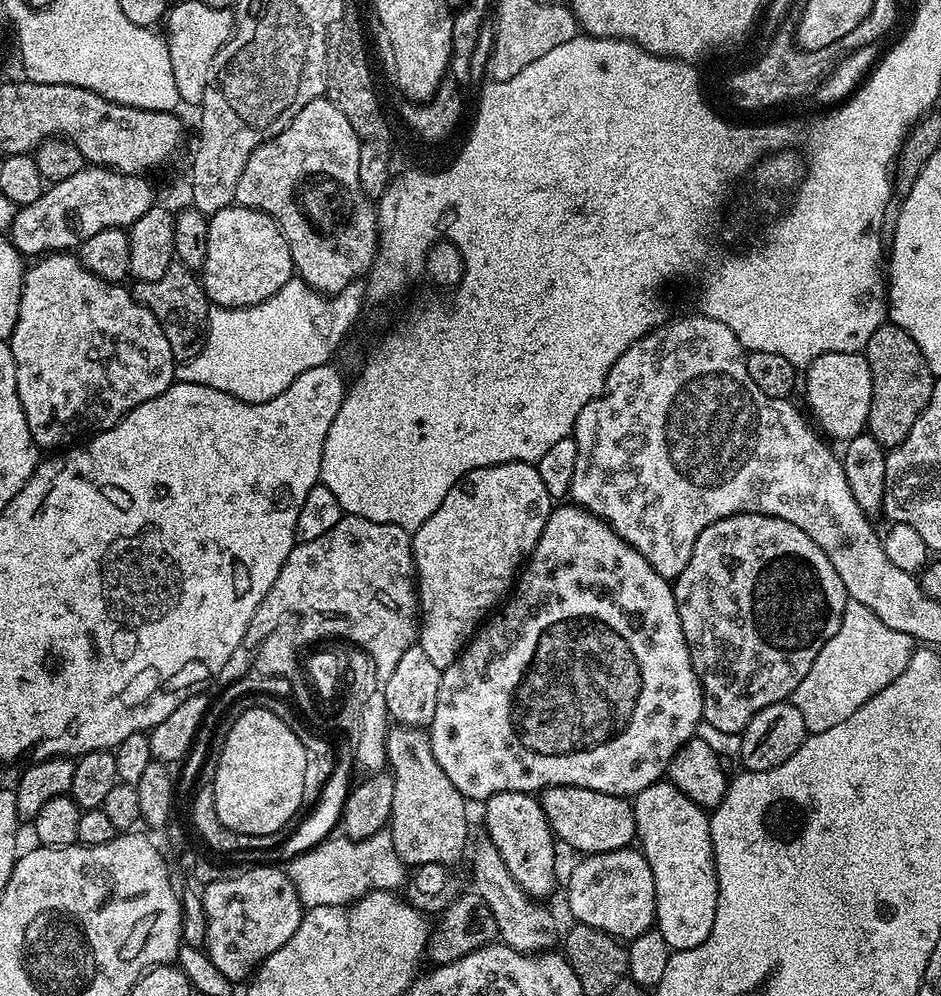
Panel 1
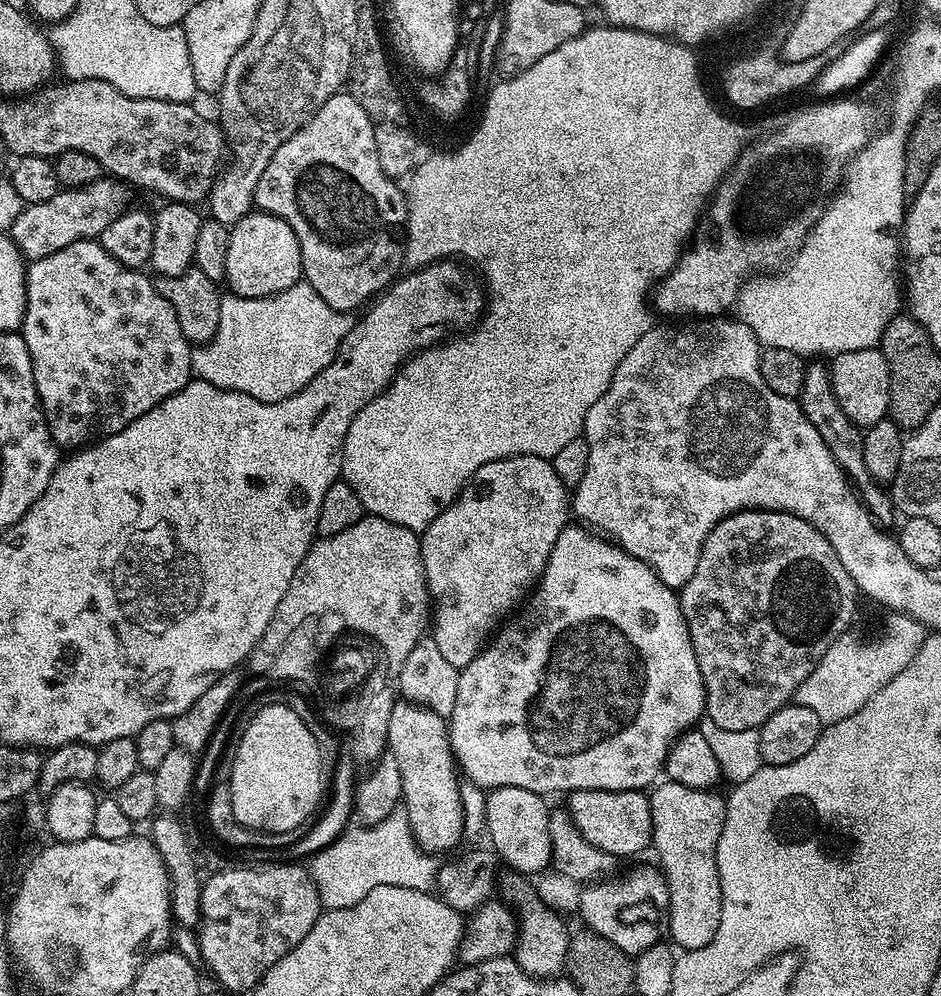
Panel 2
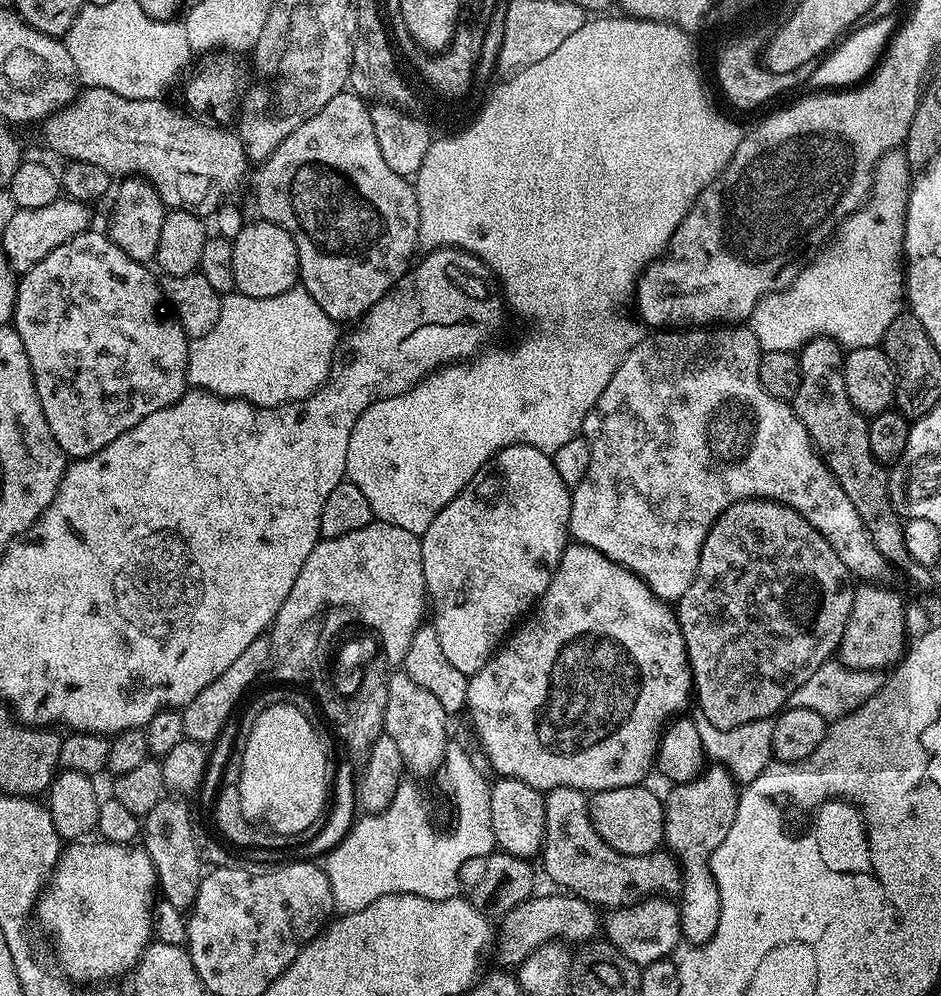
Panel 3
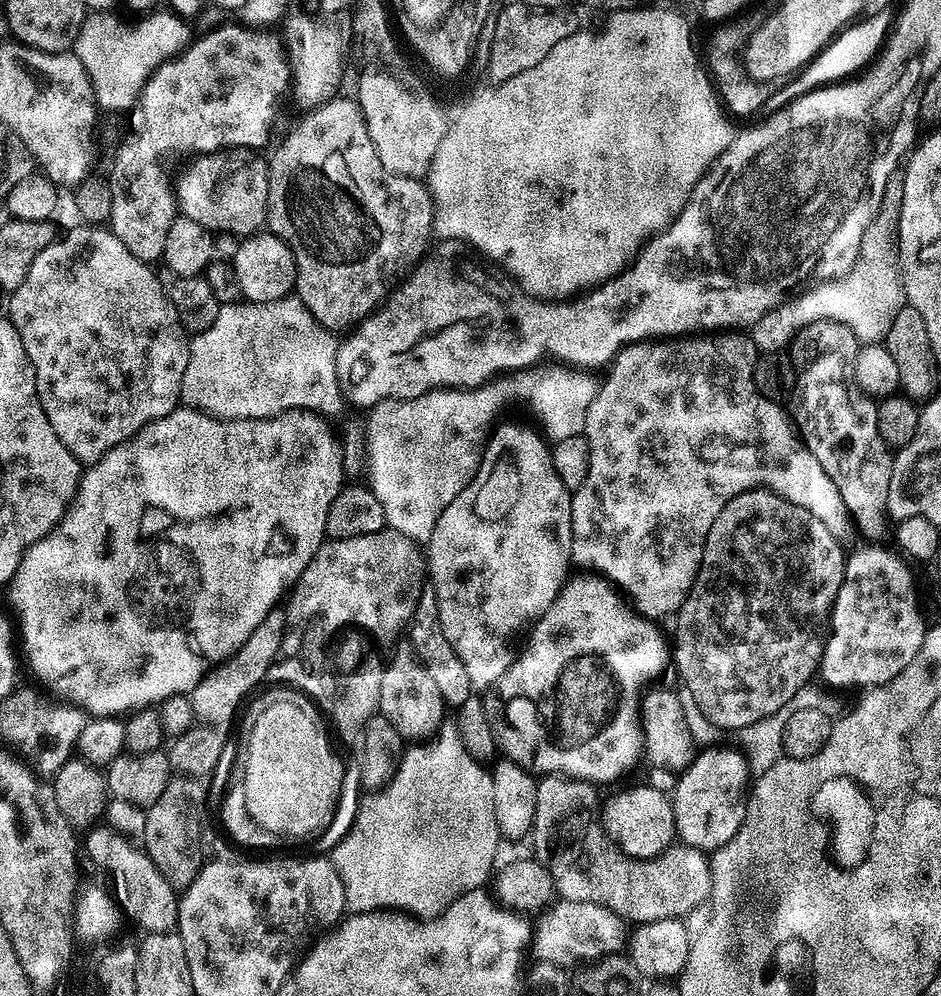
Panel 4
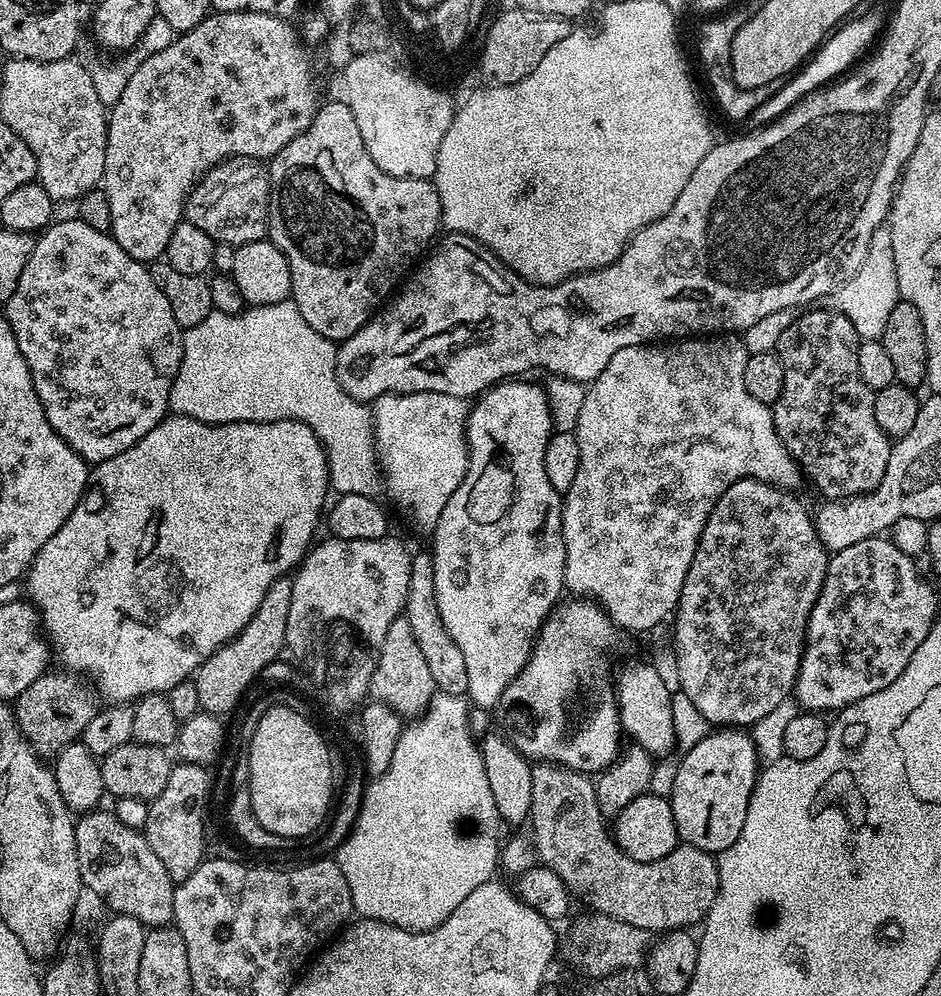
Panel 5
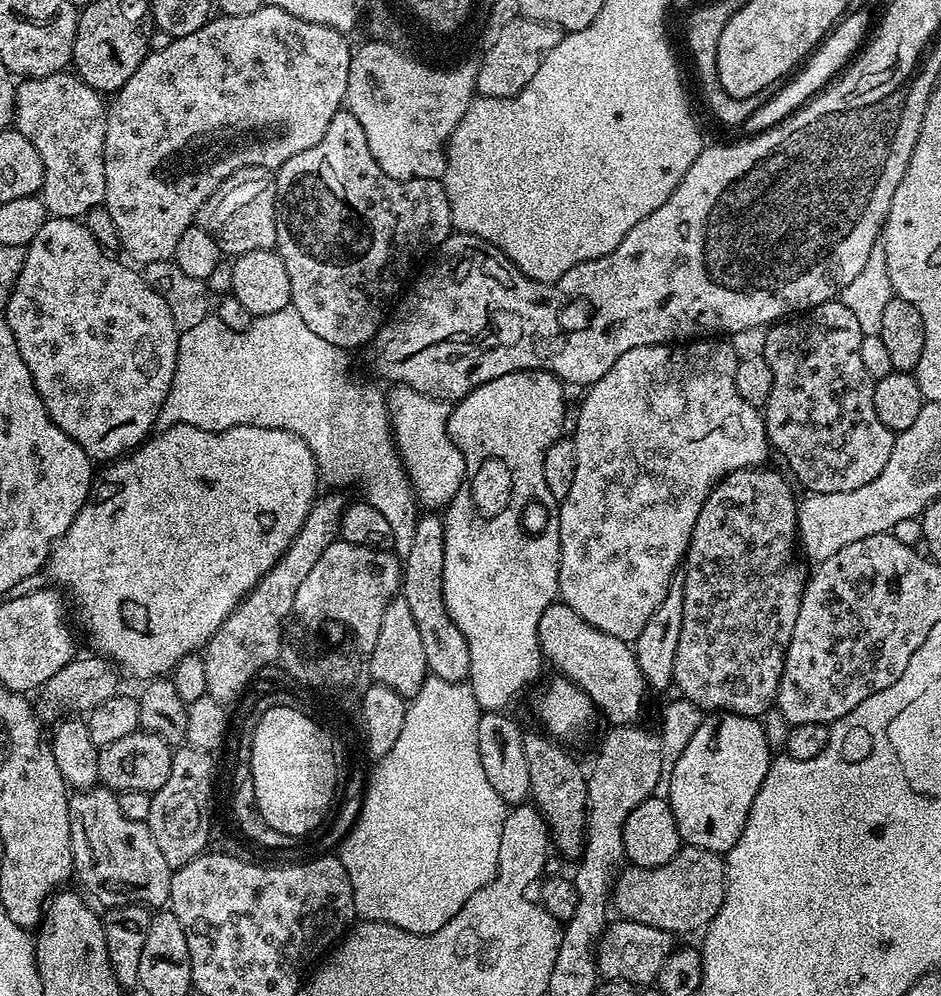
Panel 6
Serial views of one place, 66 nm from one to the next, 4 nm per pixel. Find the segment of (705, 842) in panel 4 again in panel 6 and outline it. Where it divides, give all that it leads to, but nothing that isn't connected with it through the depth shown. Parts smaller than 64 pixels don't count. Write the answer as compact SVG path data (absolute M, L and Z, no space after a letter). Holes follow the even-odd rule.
M737 712L705 715L670 774L666 799L672 807L681 841L694 848L727 854L746 826L754 798L773 759L774 748L757 717Z

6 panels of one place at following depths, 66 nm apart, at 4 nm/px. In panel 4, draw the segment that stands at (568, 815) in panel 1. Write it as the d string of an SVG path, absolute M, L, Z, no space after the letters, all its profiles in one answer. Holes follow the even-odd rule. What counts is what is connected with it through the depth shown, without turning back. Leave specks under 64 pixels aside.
M648 782L637 788L624 788L603 801L598 813L604 833L626 854L634 858L654 858L677 839L674 810L669 794L656 790Z

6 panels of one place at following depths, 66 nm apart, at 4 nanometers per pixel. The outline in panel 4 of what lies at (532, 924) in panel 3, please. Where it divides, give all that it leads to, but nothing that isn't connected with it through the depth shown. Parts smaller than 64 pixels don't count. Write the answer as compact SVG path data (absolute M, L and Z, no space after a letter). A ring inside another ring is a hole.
M557 899L545 907L532 926L530 952L543 963L568 968L585 962L623 953L626 948L626 924L618 914L594 902Z

